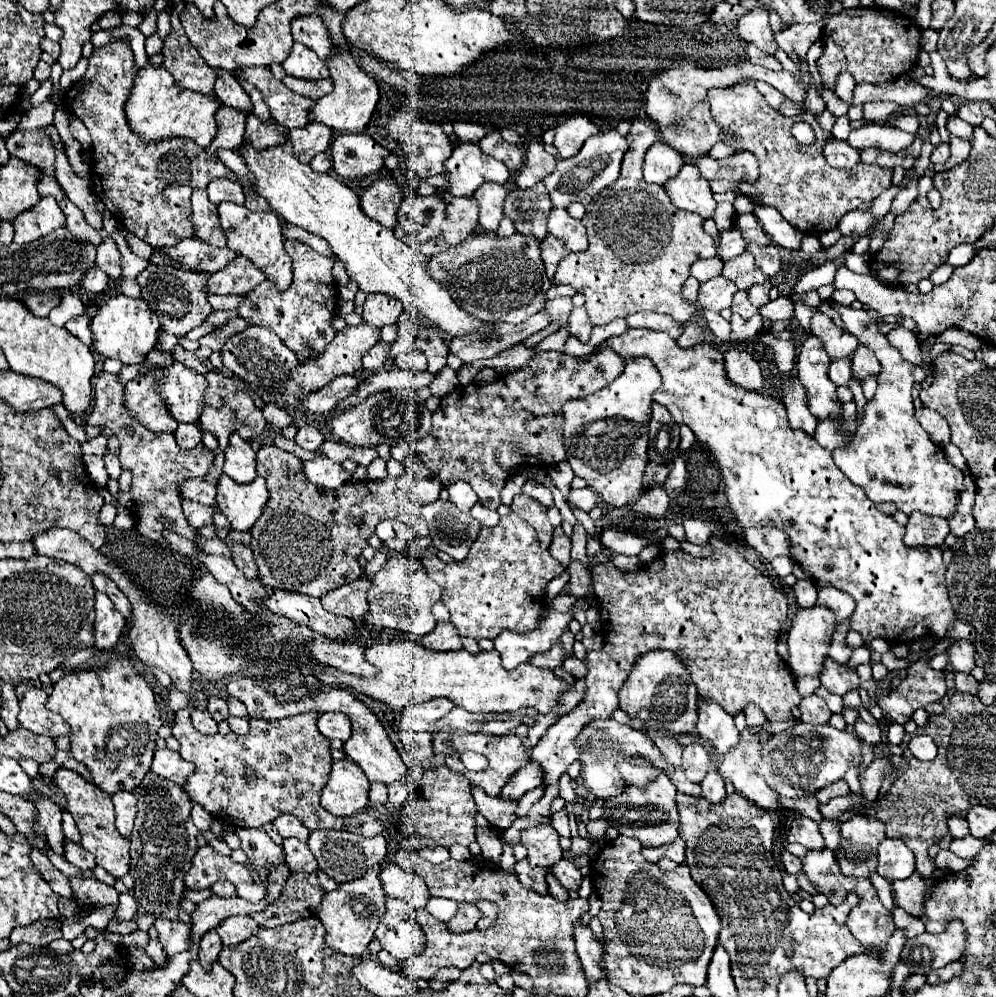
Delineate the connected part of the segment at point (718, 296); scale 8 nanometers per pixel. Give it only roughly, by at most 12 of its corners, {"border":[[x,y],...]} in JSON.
{"border":[[719,276],[699,286],[697,308],[721,312],[737,292]]}

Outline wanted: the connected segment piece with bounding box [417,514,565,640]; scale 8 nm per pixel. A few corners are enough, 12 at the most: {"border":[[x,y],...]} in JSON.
{"border":[[517,514],[417,558],[459,636],[539,628],[565,568]]}

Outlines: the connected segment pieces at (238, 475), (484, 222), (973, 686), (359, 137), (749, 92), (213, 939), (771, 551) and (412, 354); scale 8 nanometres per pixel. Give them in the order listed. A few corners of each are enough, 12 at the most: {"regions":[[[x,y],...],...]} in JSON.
{"regions":[[[231,434],[223,472],[239,484],[255,480],[255,452]],[[483,184],[475,192],[479,226],[495,232],[507,188]],[[957,672],[955,686],[961,692],[977,694],[977,682],[971,674]],[[369,134],[331,144],[341,180],[379,172],[389,152]],[[753,80],[707,96],[733,148],[759,160],[741,192],[801,232],[833,230],[891,186],[891,168],[825,162],[793,142]],[[215,930],[199,942],[199,964],[211,972],[223,944]],[[747,528],[745,540],[765,560],[789,556],[789,538],[773,528]],[[419,350],[395,356],[401,370],[423,372],[427,358]]]}

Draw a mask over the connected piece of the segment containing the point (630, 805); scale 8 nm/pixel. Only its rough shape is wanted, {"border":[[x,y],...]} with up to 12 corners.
{"border":[[659,774],[603,800],[603,816],[643,848],[679,834],[675,786]]}

